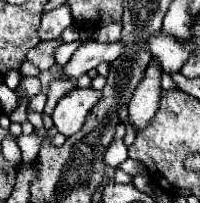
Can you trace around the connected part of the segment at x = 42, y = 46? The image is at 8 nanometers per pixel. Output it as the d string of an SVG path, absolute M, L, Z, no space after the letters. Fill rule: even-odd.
M62 40L38 42L38 44L26 54L26 58L28 58L36 68L40 68L40 70L44 72L44 70L48 70L48 68L54 64L54 56L52 56L52 52L54 52L54 48L56 48L60 42L62 42Z

